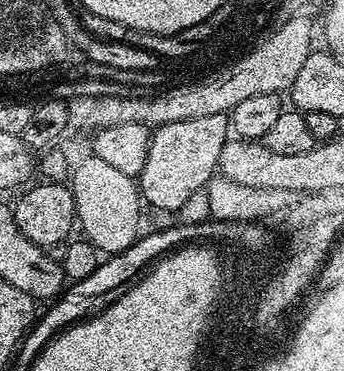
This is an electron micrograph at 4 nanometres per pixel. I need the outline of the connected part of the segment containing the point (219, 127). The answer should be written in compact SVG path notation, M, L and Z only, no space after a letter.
M225 114L172 121L157 128L151 134L148 161L140 176L141 198L160 211L178 213L193 194L201 192L215 178L220 153L231 135Z

